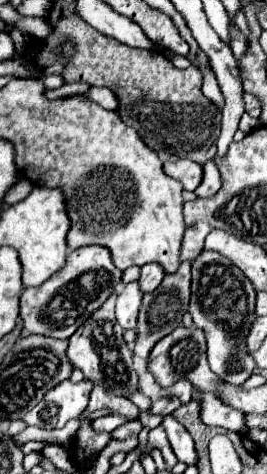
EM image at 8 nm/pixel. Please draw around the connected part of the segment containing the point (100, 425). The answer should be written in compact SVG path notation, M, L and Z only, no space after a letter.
M107 415L103 417L99 417L93 421L93 428L96 433L101 433L101 432L112 432L115 430L117 427L129 422L139 419L139 415L134 418L130 419L128 417L124 417L121 415Z

